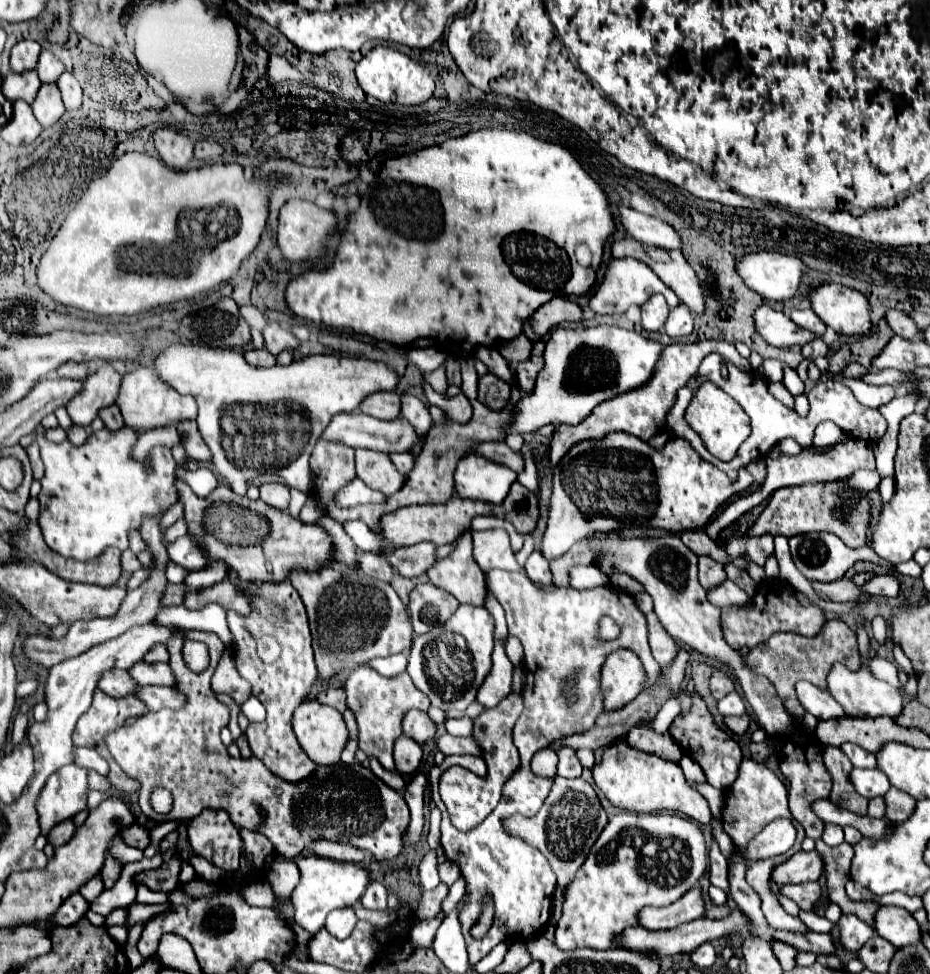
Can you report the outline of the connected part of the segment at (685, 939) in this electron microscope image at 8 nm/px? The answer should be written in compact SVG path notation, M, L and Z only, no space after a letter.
M733 910L725 920L711 920L711 918L697 918L697 920L691 920L687 924L681 924L673 930L647 930L647 928L635 928L635 930L627 930L627 934L623 936L625 942L619 942L621 948L629 948L629 950L635 950L635 952L653 952L661 958L665 956L671 956L671 954L677 954L677 952L691 952L695 950L697 946L701 946L703 942L711 942L715 938L721 938L721 936L727 936L731 932L741 932L747 930L747 918L743 918L743 914L739 914L739 910Z

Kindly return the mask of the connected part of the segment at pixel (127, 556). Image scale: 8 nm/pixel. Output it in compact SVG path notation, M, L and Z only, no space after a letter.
M125 550L123 556L121 556L121 566L123 566L123 570L135 572L137 568L141 568L141 562L137 560L137 556L131 550Z

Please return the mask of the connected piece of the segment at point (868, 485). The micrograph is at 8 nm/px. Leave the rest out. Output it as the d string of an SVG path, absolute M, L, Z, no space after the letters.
M859 470L855 472L849 480L847 480L847 488L851 492L871 492L879 486L879 476L877 476L877 470Z

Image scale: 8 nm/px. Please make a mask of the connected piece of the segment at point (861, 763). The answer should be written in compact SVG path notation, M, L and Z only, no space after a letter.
M847 744L847 758L853 762L855 768L877 768L875 754L859 748L857 744Z

